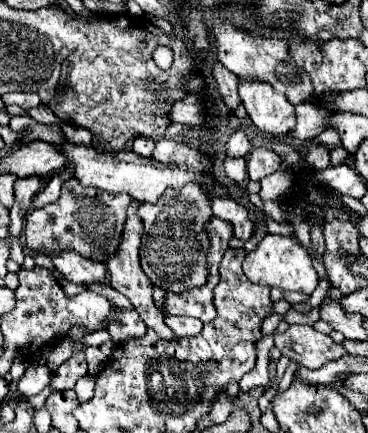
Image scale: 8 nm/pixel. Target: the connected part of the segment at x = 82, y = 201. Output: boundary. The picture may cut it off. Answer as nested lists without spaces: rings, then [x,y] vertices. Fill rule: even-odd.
[[[70,178],[62,184],[62,194],[56,204],[46,204],[44,208],[36,208],[26,218],[26,244],[34,250],[52,256],[62,250],[76,250],[82,256],[106,262],[108,256],[118,248],[122,228],[126,222],[126,208],[132,202],[128,194],[108,194],[98,188],[86,188],[80,180]]]

